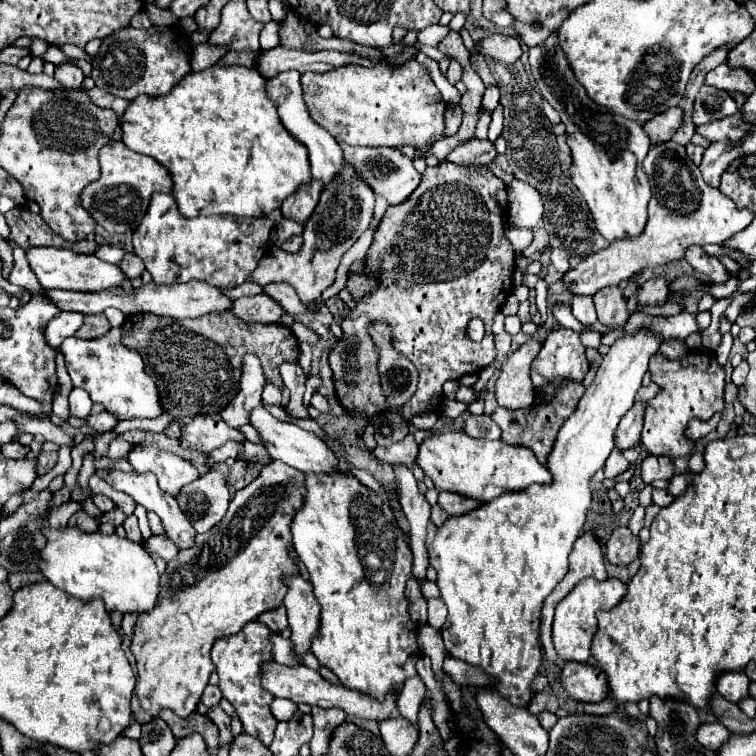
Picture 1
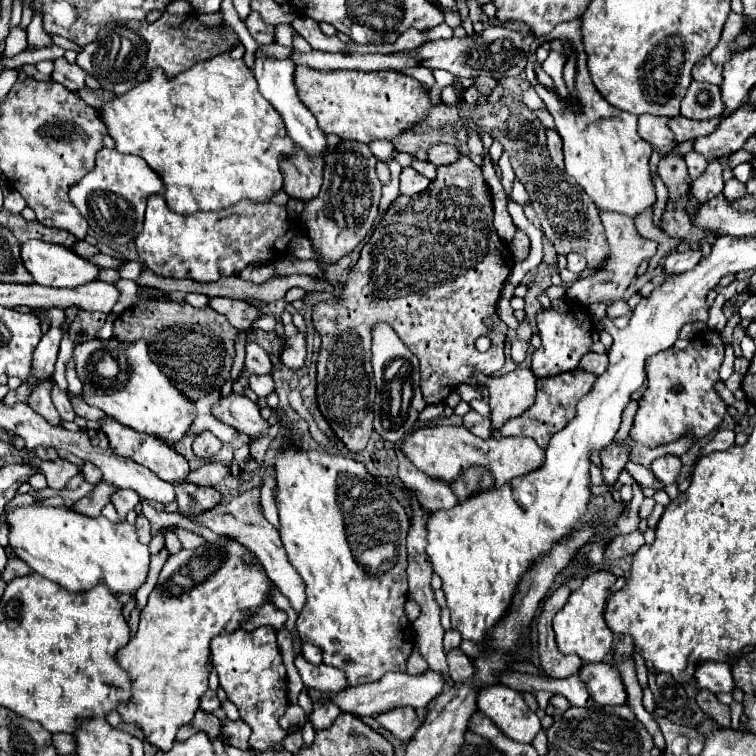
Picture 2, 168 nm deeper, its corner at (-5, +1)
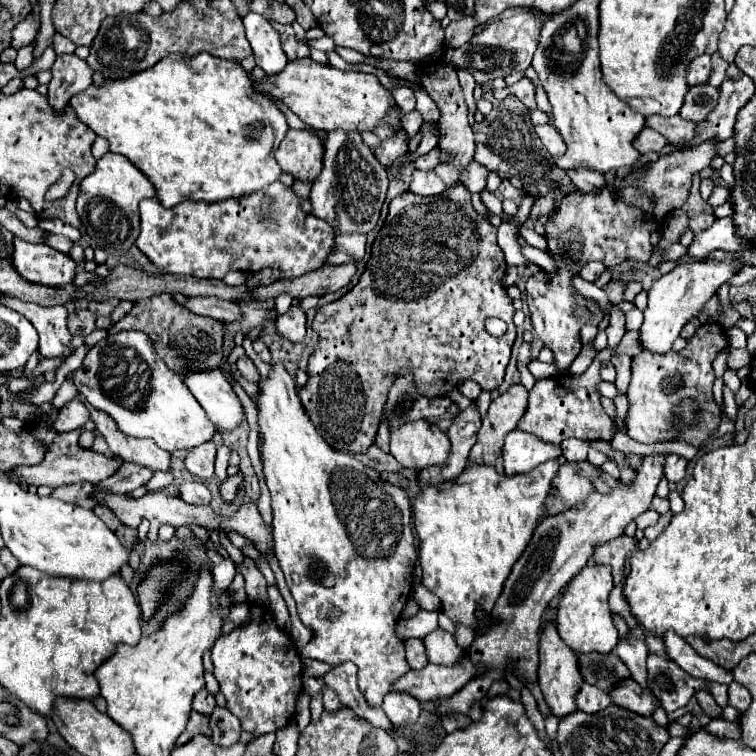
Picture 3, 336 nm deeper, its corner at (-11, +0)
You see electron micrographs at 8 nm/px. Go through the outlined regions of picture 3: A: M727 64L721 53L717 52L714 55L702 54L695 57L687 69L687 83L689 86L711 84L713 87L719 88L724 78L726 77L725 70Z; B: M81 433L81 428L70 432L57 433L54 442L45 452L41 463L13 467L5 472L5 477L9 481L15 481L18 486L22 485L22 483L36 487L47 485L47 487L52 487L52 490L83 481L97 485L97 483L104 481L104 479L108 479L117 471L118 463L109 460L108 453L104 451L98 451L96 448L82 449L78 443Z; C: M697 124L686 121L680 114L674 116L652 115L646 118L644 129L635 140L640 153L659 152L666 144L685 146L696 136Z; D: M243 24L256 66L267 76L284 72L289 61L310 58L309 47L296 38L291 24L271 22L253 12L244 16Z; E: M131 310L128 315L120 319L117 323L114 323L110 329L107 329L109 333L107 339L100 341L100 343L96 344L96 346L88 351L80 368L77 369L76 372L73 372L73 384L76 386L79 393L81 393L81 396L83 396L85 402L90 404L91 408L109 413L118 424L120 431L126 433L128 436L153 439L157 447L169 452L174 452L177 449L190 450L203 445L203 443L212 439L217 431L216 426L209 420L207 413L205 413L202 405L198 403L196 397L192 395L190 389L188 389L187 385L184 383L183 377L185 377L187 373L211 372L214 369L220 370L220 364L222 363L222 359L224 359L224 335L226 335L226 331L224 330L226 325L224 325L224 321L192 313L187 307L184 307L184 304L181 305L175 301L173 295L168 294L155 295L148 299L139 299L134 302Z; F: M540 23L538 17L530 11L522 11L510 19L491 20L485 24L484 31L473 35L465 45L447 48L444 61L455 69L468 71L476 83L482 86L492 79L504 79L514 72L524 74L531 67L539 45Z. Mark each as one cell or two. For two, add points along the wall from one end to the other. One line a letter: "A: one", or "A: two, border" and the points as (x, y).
A: two, border (711, 56), (711, 74), (707, 80), (708, 82)
B: one
C: two, border (645, 126), (649, 126), (659, 132), (667, 143)
D: two, border (271, 22), (279, 36), (281, 49), (289, 60)
E: two, border (109, 334), (133, 329), (145, 332), (150, 337), (155, 352), (173, 372), (182, 378)
F: one

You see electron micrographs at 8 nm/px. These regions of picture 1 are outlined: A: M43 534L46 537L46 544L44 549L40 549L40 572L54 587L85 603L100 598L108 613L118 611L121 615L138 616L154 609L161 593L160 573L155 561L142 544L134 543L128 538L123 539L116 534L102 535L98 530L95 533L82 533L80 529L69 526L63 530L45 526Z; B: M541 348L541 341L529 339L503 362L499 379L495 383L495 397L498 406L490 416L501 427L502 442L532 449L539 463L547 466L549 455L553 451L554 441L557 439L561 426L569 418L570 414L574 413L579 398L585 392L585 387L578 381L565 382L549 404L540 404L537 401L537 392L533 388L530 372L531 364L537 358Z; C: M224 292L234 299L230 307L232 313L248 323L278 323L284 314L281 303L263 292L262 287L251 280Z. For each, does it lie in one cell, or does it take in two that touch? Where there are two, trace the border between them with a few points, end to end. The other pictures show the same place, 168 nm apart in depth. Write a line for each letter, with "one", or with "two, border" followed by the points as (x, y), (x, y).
A: one
B: two, border (536, 401), (525, 408), (512, 409), (498, 406)
C: two, border (262, 292), (248, 295), (234, 299)

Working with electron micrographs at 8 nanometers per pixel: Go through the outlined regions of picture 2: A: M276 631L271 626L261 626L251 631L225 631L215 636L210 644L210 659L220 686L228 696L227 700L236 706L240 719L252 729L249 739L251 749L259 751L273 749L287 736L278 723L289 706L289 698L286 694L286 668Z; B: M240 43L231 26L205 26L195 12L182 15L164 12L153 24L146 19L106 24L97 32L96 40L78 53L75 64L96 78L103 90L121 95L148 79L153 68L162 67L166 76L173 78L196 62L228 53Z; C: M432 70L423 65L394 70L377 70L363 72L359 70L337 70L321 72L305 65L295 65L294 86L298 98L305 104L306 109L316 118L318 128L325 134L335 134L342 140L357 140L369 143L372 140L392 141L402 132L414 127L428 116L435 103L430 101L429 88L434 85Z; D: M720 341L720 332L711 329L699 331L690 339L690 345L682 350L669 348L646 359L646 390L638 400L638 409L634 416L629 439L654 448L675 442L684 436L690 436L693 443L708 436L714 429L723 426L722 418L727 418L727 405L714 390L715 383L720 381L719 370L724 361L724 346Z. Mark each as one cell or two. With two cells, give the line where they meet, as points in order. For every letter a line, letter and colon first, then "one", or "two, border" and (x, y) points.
A: one
B: one
C: two, border (396, 71), (414, 77), (427, 90)
D: one

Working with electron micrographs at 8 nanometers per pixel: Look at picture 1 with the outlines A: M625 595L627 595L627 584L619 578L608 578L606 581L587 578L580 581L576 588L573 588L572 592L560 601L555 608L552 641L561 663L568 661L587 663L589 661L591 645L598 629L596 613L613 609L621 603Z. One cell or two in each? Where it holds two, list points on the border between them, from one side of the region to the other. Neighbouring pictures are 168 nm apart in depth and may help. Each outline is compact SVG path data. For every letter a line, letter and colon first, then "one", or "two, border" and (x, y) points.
A: one

